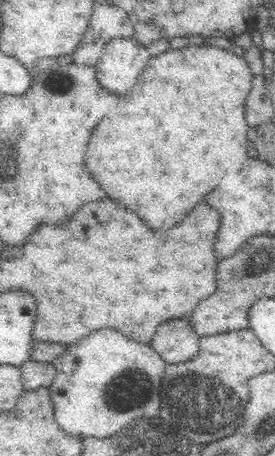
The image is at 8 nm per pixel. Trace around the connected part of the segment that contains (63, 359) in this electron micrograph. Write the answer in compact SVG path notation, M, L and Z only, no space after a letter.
M99 329L88 337L69 344L68 349L58 357L58 375L49 385L54 394L56 420L63 429L76 433L84 439L90 437L108 437L128 425L136 417L156 418L161 411L162 379L167 367L166 358L156 346L142 343L128 336L120 329Z

